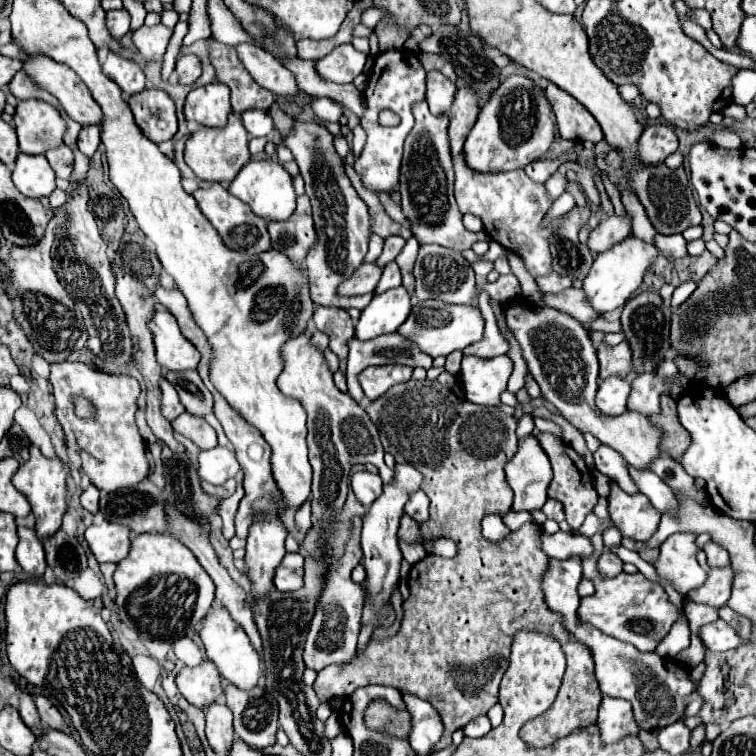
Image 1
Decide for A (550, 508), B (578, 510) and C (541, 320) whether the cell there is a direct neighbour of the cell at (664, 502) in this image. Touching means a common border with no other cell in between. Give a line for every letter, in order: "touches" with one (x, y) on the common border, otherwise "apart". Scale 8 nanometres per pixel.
A: apart
B: apart
C: touches (634, 467)

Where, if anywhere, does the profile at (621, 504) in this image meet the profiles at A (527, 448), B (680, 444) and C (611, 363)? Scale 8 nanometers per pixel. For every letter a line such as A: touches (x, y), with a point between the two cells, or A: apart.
A: apart
B: apart
C: apart

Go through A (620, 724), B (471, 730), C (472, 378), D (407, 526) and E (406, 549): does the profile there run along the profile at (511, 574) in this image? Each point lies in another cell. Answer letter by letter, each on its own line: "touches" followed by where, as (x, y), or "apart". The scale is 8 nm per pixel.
A: touches (598, 708)
B: touches (473, 718)
C: touches (478, 403)
D: touches (421, 531)
E: touches (419, 561)

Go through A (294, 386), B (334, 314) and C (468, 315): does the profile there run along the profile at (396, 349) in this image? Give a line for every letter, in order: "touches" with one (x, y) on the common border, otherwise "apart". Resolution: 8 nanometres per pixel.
A: touches (355, 399)
B: touches (347, 347)
C: touches (414, 345)

